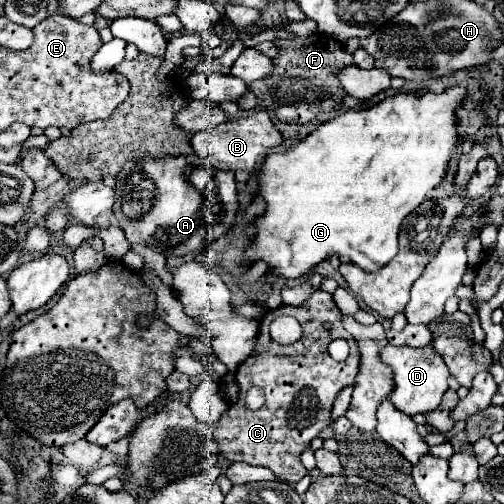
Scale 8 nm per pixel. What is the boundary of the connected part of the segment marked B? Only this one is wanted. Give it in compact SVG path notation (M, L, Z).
M256 112L248 118L228 120L216 128L200 130L190 140L192 148L206 162L206 166L214 166L218 170L232 170L236 174L236 182L240 182L240 184L248 182L254 176L258 156L280 150L282 142L284 142L282 134L276 130L276 126L272 124L272 120L266 112Z

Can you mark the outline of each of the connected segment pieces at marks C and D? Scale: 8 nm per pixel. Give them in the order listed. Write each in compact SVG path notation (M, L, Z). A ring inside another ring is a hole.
M316 290L300 306L282 304L274 310L268 310L262 316L258 342L252 356L238 366L234 376L238 384L238 402L232 404L230 410L224 412L214 426L210 426L220 456L228 462L246 462L252 466L270 468L278 480L296 484L308 474L300 462L300 454L310 446L310 440L330 424L334 398L344 386L354 384L358 362L358 344L342 328L340 312L332 300L332 294ZM282 314L294 316L304 330L302 338L288 346L274 342L268 330L270 322ZM336 338L346 338L350 342L350 356L344 362L336 362L328 354L328 344ZM250 386L264 388L266 402L258 410L246 408L244 396Z
M388 344L388 348L382 348L382 352L380 352L380 360L388 368L392 368L394 390L390 394L390 400L398 410L402 410L408 416L414 416L418 412L426 414L426 412L438 408L440 398L448 390L450 372L448 372L442 356L438 356L438 352L434 352L432 346L410 348L410 346L390 346Z

